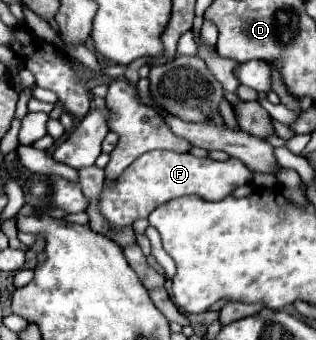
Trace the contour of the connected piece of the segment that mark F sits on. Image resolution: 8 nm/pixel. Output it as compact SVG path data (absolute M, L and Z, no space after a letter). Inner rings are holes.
M152 150L134 160L132 168L124 170L120 178L106 182L96 200L96 206L100 214L108 220L110 228L116 230L132 226L138 218L148 218L148 214L156 206L162 206L172 198L198 196L204 200L222 200L232 194L236 186L242 186L248 180L252 180L252 172L244 166L244 162L236 158L218 162L212 158L196 158L188 152L180 154L168 150Z

